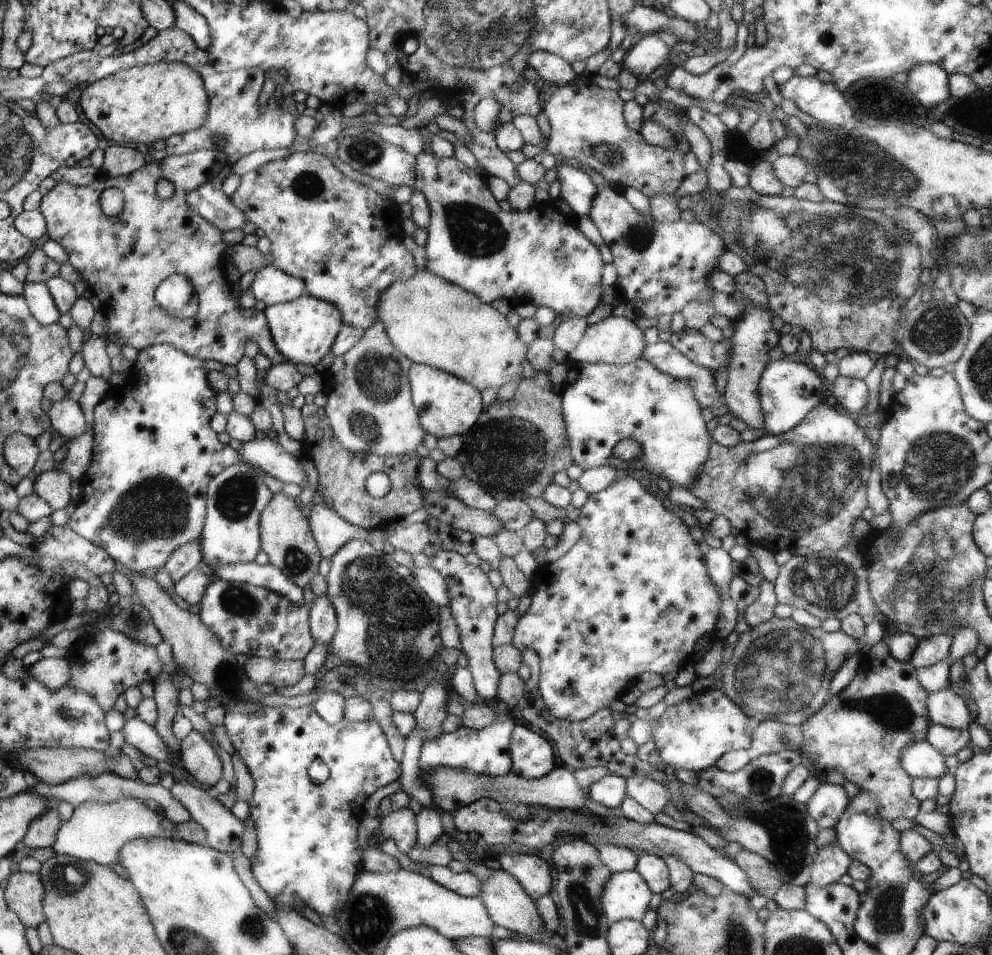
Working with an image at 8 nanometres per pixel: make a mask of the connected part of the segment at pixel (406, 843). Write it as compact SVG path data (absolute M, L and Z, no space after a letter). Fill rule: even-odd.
M408 807L396 809L380 818L381 838L391 838L396 843L398 850L407 854L417 844L417 819Z

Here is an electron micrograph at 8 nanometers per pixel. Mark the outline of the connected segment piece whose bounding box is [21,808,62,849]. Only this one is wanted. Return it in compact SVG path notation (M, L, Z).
M50 808L29 827L28 834L22 840L22 844L33 849L51 847L57 839L57 830L62 826L56 808Z

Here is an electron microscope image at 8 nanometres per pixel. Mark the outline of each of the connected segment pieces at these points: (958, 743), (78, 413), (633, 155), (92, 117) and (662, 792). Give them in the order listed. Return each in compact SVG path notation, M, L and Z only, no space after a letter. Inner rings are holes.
M932 724L925 739L939 753L945 756L957 755L962 748L970 746L971 728L968 725L965 727L947 727Z
M68 397L49 404L48 412L50 420L53 420L55 434L60 434L64 438L77 438L86 432L86 422L84 414L78 401Z
M584 75L572 83L557 86L542 112L550 124L547 139L547 159L563 156L578 160L602 174L611 185L624 182L624 188L636 188L649 200L659 194L674 193L686 178L684 154L674 142L671 147L654 146L640 132L632 130L622 118L622 100L615 89L606 90L590 84Z
M160 61L116 71L90 83L80 96L79 108L104 138L116 144L161 146L171 136L198 130L209 112L209 95L200 73L189 64Z
M633 776L627 779L626 797L641 804L654 816L663 812L664 806L670 802L670 794L665 786L643 776Z

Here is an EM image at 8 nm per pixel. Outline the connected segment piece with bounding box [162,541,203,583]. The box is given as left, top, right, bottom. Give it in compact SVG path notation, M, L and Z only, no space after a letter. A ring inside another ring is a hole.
M192 541L178 547L169 560L164 564L162 571L168 572L173 582L178 582L183 576L186 576L191 570L201 568L203 554L201 553L200 541Z

